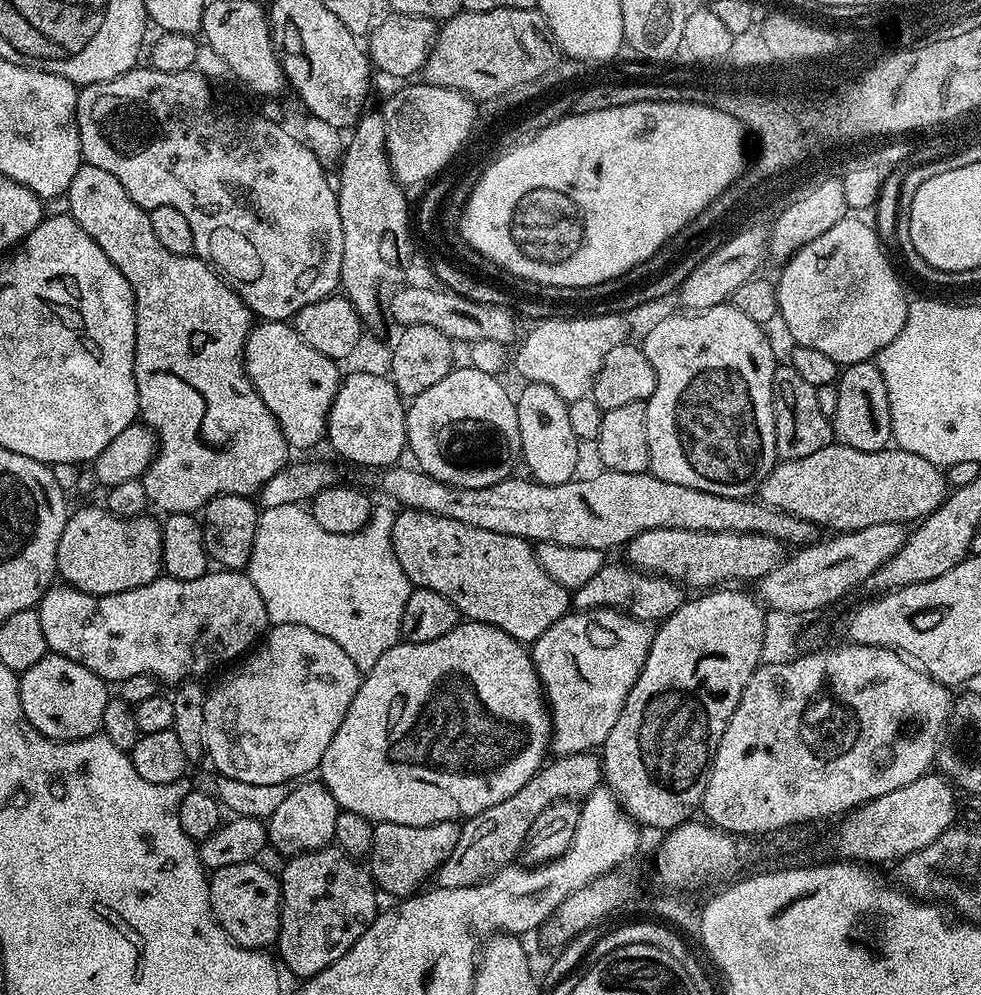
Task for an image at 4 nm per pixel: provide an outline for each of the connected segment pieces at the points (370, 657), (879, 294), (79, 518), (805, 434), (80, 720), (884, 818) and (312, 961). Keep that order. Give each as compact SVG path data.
M291 504L263 509L258 518L254 550L250 554L246 575L250 582L254 582L254 586L258 586L258 594L262 594L269 621L273 625L310 627L318 634L332 638L346 650L362 674L369 672L374 662L386 654L386 650L401 643L402 612L406 610L406 602L414 587L392 549L395 521L396 512L393 509L376 506L373 507L368 525L362 530L354 534L330 534L330 530L322 530L322 526L314 522L307 507Z
M846 218L838 226L830 226L826 234L818 234L814 242L806 242L793 256L788 257L780 272L780 280L775 281L778 298L779 319L784 319L790 335L802 348L822 350L830 354L834 362L841 366L863 364L871 361L906 326L909 297L904 297L904 288L884 253L885 245L871 223Z
M107 507L80 508L69 515L66 526L62 530L62 538L58 538L58 554L56 555L56 571L59 579L67 587L77 588L91 596L118 594L122 590L134 590L138 586L146 586L159 580L164 563L162 562L162 524L159 519L141 514L139 516L116 516Z
M777 366L772 379L772 406L774 408L774 442L780 460L797 460L815 454L833 443L832 422L818 406L814 385L806 382L798 370L790 366Z
M56 652L38 658L30 670L19 673L22 710L34 726L51 740L81 740L97 735L102 729L102 713L110 699L109 685L98 674Z
M929 774L910 782L910 786L890 790L890 794L882 794L882 798L874 798L858 808L853 808L837 823L841 824L837 826L836 833L832 836L832 844L836 847L835 855L837 857L863 862L869 866L884 866L880 864L886 863L887 860L899 862L904 857L922 850L922 846L930 846L930 842L934 842L934 838L938 838L948 828L953 827L957 816L957 789L943 775Z
M335 846L301 852L289 860L278 872L280 933L274 948L280 951L278 960L285 969L300 976L296 978L307 978L338 962L366 934L378 915L378 889L371 871Z

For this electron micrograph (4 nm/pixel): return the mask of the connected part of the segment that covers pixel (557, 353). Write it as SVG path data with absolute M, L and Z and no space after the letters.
M581 314L577 320L553 318L533 323L533 328L525 336L523 333L515 349L516 368L525 376L525 381L550 386L566 401L587 396L592 390L592 379L602 362L606 362L606 354L629 339L628 324L624 320L627 319L620 314Z

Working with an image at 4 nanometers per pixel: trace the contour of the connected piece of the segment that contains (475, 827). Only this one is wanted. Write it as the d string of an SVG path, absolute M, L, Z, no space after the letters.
M595 751L559 756L553 761L552 765L549 763L535 772L518 794L510 794L510 798L498 802L498 806L490 806L490 810L482 810L482 814L469 816L463 821L458 846L450 850L450 858L446 858L436 871L435 887L458 890L462 886L486 882L509 867L515 856L517 859L521 855L526 834L530 834L534 826L534 818L538 818L546 806L559 800L583 801L595 788L601 787L602 760Z

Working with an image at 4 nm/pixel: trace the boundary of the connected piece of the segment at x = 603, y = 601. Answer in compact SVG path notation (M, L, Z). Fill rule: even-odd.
M612 562L605 563L602 570L598 570L598 574L594 574L594 578L590 578L590 582L585 582L580 588L575 589L570 596L570 604L573 609L576 610L587 610L589 608L614 608L617 612L625 612L627 616L634 617L635 620L647 620L649 622L663 622L670 614L674 614L674 610L678 610L684 604L686 599L686 592L681 585L677 584L674 580L668 580L664 576L658 576L655 574L649 574L641 572L638 568L633 568L627 563L621 562L621 564L612 564Z

